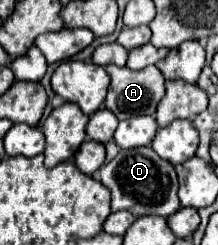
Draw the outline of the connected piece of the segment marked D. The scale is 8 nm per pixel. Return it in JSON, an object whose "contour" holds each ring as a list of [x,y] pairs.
{"contour":[[[150,146],[120,150],[110,164],[100,168],[100,176],[102,184],[106,184],[106,188],[112,192],[112,212],[128,210],[138,218],[144,214],[170,216],[180,208],[176,170],[172,164],[168,164],[168,160],[156,156]]]}

